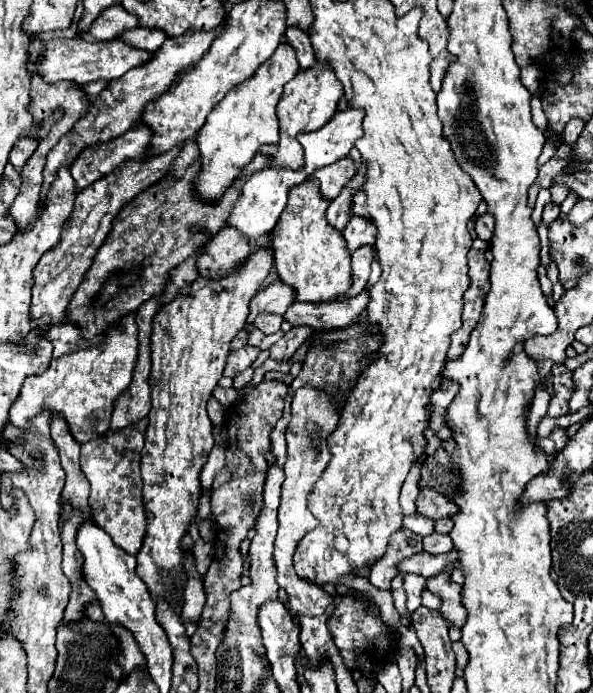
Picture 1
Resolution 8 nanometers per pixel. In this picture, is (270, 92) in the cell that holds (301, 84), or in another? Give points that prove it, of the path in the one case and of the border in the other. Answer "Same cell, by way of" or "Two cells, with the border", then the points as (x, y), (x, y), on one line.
Two cells, with the border (259, 152), (264, 145), (277, 145), (279, 143), (279, 121), (276, 115), (276, 107), (286, 83), (293, 79), (300, 70)

